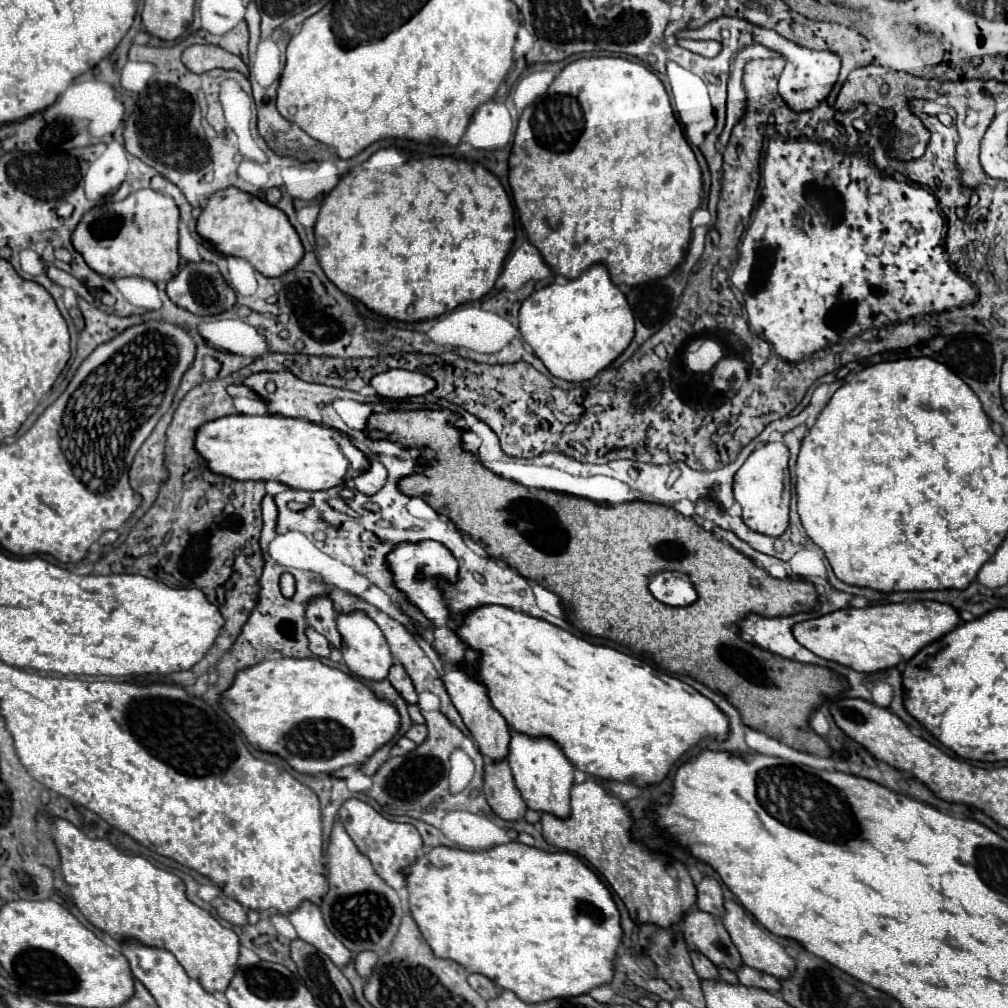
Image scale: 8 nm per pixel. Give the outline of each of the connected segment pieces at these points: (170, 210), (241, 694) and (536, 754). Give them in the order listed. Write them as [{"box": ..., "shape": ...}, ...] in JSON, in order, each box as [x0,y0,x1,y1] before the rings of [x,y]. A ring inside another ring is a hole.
[{"box":[72,188,180,282],"shape":[[[150,188],[138,190],[122,202],[106,202],[86,212],[72,234],[72,244],[94,272],[110,280],[140,276],[168,282],[180,270],[178,222],[178,208],[170,196]]]},{"box":[220,658,400,774],"shape":[[[280,658],[262,660],[234,676],[234,682],[220,694],[220,704],[242,730],[246,740],[262,750],[280,756],[296,772],[302,774],[332,774],[350,764],[362,764],[382,744],[386,744],[400,726],[396,708],[376,700],[376,696],[356,678],[342,670],[330,668],[316,658]]]},{"box":[508,730,574,818],"shape":[[[512,730],[508,752],[508,764],[520,790],[522,800],[530,810],[542,814],[554,814],[556,818],[570,816],[570,788],[574,784],[574,766],[566,760],[564,752],[550,738],[530,738]]]}]

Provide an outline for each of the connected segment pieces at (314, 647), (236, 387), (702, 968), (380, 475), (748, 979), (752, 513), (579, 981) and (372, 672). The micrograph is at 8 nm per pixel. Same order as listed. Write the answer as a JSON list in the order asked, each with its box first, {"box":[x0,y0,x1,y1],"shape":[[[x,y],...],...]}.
[{"box":[306,628,330,658],"shape":[[[308,628],[306,636],[310,640],[310,652],[312,654],[316,654],[318,658],[328,658],[330,656],[330,644],[322,634],[318,634],[314,628]]]},{"box":[228,384,258,400],"shape":[[[230,384],[228,386],[228,394],[232,396],[232,398],[236,398],[236,396],[246,396],[246,398],[250,398],[250,400],[258,400],[258,398],[254,398],[254,390],[252,388],[248,388],[248,386],[244,386],[244,384]]]},{"box":[690,952,720,982],"shape":[[[692,952],[690,958],[692,958],[692,962],[694,962],[696,974],[698,974],[702,980],[710,980],[710,982],[720,980],[720,974],[718,974],[716,966],[714,966],[706,956],[702,956],[702,954],[698,954],[698,952]]]},{"box":[354,450,388,494],"shape":[[[364,450],[364,454],[366,454],[366,458],[370,458],[370,470],[366,470],[366,474],[360,474],[358,478],[354,478],[354,486],[356,486],[356,490],[360,490],[364,494],[374,494],[384,486],[388,472],[372,452]]]},{"box":[738,966,782,992],"shape":[[[742,966],[738,970],[738,980],[740,980],[740,984],[744,984],[748,988],[762,988],[768,992],[780,992],[780,988],[782,988],[780,980],[776,980],[774,976],[762,974],[762,972],[748,968],[748,966]]]},{"box":[734,442,790,536],"shape":[[[768,442],[756,448],[742,468],[734,476],[734,498],[742,506],[744,524],[760,534],[782,536],[788,528],[788,506],[790,506],[790,452],[782,442]]]},{"box":[404,842,622,1002],"shape":[[[520,842],[500,844],[500,846],[494,846],[494,848],[488,848],[488,850],[480,850],[480,852],[448,848],[448,846],[436,846],[426,856],[418,858],[416,864],[408,866],[404,870],[404,876],[406,876],[408,894],[410,894],[408,896],[410,914],[412,914],[414,922],[418,924],[422,936],[426,938],[428,946],[434,950],[434,956],[454,960],[464,970],[468,970],[470,974],[482,974],[482,976],[490,978],[500,988],[514,992],[518,998],[522,998],[522,1002],[544,1002],[544,1000],[550,1000],[550,998],[578,996],[578,994],[590,992],[596,986],[608,984],[612,980],[612,960],[614,960],[616,948],[622,940],[620,914],[618,914],[618,908],[616,908],[608,888],[600,882],[596,872],[592,872],[578,856],[568,854],[568,852],[548,854],[544,850],[538,850],[538,848],[520,844]]]},{"box":[338,612,394,682],"shape":[[[354,612],[348,616],[338,616],[338,630],[342,634],[342,656],[350,672],[358,678],[366,678],[372,682],[384,682],[390,674],[390,666],[394,666],[394,658],[388,650],[386,638],[380,628],[362,612]]]}]

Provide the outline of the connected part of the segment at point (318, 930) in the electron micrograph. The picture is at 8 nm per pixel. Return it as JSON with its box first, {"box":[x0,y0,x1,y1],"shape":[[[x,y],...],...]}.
{"box":[288,902,352,968],"shape":[[[302,902],[300,908],[294,910],[288,918],[298,932],[298,938],[312,944],[314,948],[318,948],[338,968],[344,968],[352,960],[350,950],[346,950],[346,946],[342,946],[342,942],[338,942],[338,938],[334,938],[334,934],[330,934],[328,926],[322,918],[322,912],[316,904]]]}

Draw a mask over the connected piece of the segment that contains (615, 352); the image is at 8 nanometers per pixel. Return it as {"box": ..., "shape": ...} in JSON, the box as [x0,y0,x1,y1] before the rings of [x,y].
{"box":[520,264,634,382],"shape":[[[594,264],[576,280],[550,284],[522,302],[520,334],[552,376],[568,382],[584,382],[612,364],[634,338],[634,314],[612,284],[604,264]]]}

